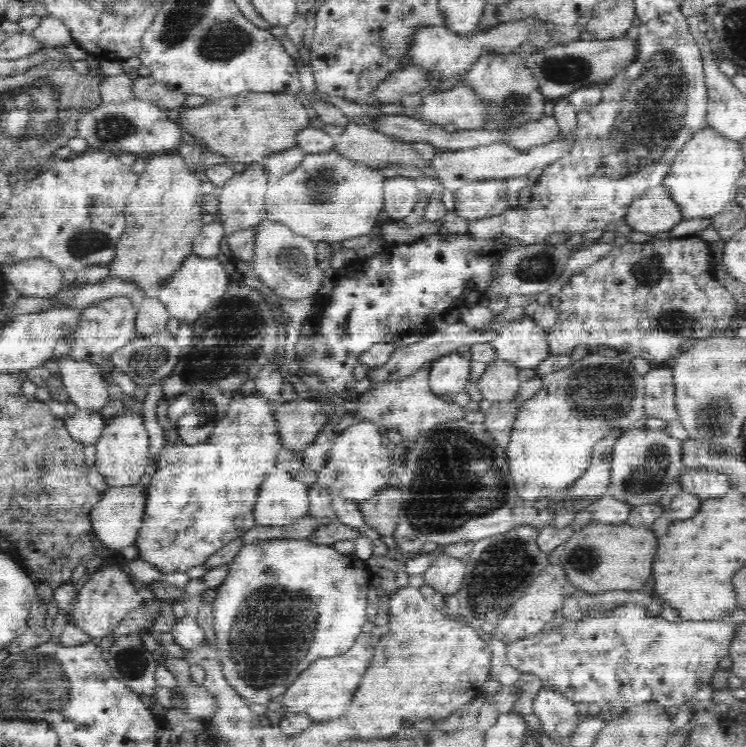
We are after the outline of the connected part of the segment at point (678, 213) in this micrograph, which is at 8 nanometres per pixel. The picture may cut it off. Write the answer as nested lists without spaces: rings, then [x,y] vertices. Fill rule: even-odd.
[[[664,185],[649,187],[630,204],[625,221],[634,231],[655,234],[670,231],[684,220],[680,205]]]

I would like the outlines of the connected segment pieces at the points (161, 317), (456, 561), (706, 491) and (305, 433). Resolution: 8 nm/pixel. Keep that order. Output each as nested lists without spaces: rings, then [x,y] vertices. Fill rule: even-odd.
[[[156,294],[144,298],[139,305],[137,335],[166,332],[167,322],[170,318],[168,308],[156,297]]]
[[[439,556],[423,572],[425,584],[437,591],[438,595],[456,595],[466,574],[464,559]]]
[[[689,468],[679,476],[682,490],[706,498],[720,498],[730,490],[730,479],[707,468]]]
[[[310,398],[278,402],[272,415],[281,448],[300,453],[314,442],[320,426],[327,422],[318,401]]]

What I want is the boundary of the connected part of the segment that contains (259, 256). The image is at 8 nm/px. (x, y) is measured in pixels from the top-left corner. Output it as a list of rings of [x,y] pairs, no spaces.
[[[268,220],[257,225],[257,239],[250,263],[253,272],[263,284],[274,290],[283,300],[310,300],[322,286],[324,271],[318,267],[316,243],[308,237],[293,233],[286,226]]]

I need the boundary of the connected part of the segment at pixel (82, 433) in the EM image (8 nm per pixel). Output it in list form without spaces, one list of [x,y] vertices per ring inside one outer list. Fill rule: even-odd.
[[[78,408],[71,416],[65,418],[67,429],[76,441],[84,445],[97,442],[102,436],[107,419],[101,411],[89,411],[86,408]]]

